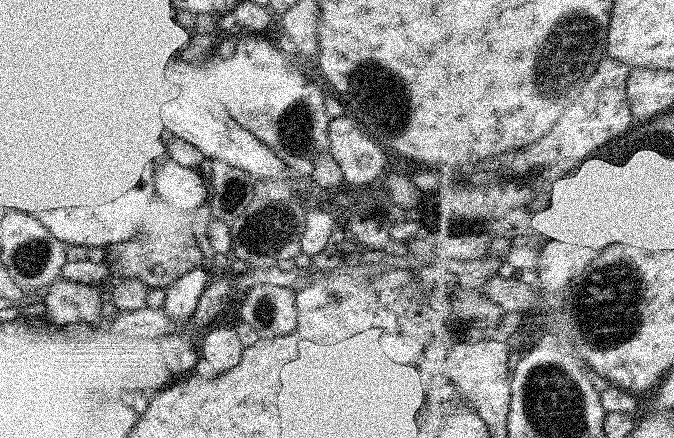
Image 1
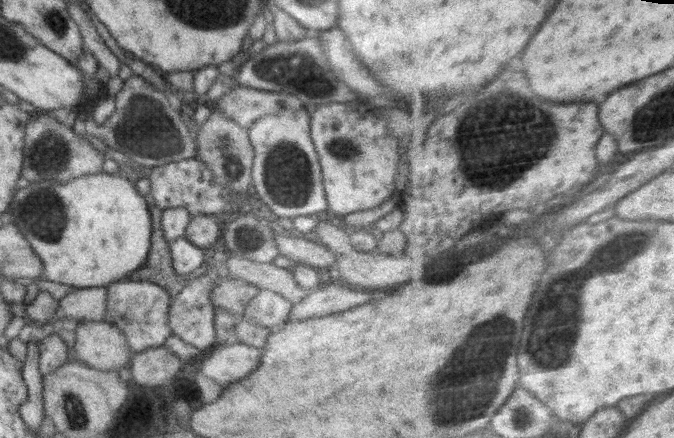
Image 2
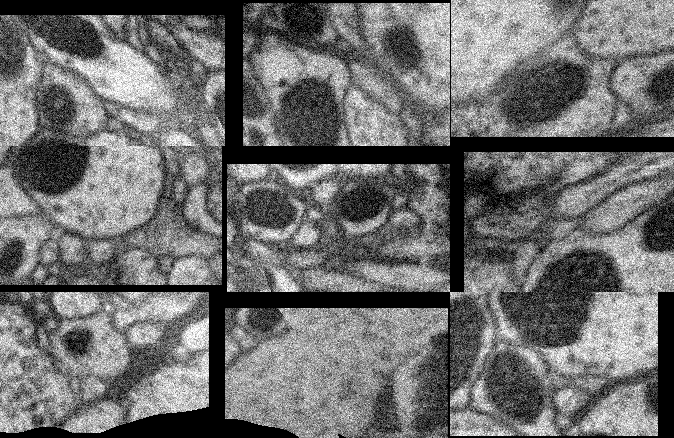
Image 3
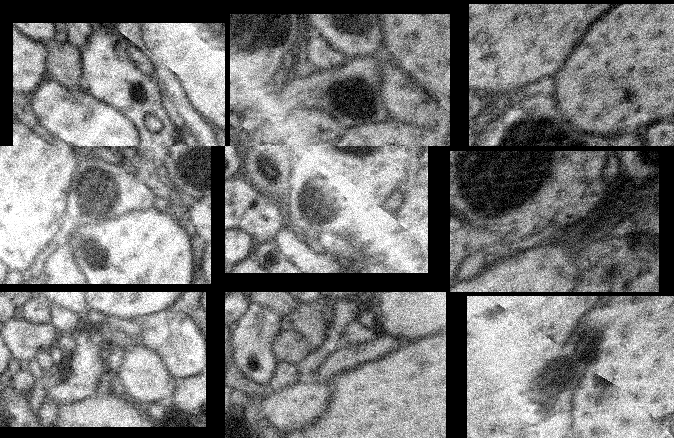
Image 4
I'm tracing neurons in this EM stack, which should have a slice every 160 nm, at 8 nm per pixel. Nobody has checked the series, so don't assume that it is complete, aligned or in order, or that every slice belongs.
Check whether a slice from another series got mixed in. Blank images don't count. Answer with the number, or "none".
none

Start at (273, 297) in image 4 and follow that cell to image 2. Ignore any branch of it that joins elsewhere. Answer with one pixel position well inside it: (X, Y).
(268, 277)

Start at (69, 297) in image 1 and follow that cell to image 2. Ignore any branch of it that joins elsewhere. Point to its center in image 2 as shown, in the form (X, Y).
(98, 344)

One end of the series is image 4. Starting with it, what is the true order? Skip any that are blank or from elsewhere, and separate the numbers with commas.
4, 2, 3, 1

